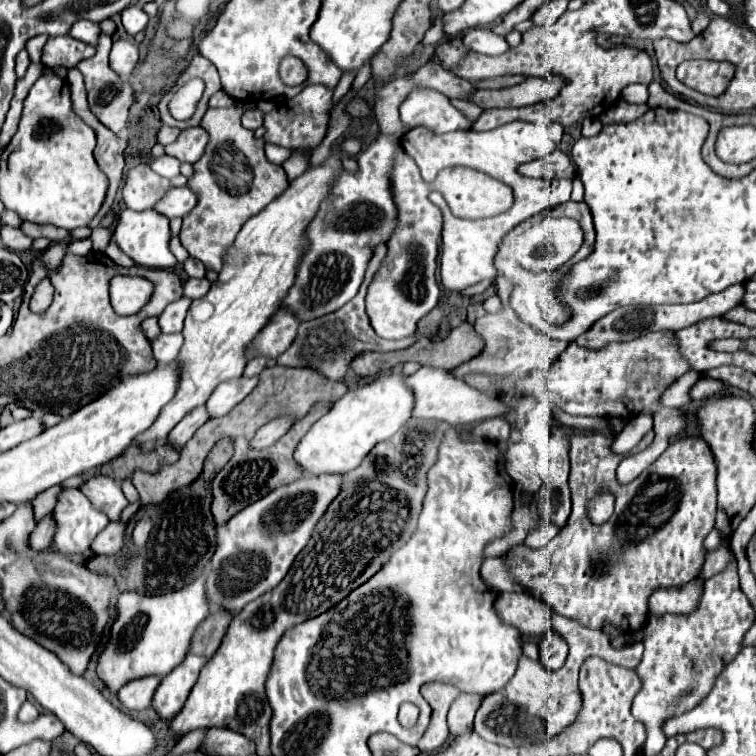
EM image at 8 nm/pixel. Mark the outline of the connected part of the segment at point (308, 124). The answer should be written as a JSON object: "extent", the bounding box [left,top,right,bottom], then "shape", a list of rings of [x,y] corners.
{"extent":[264,84,332,150],"shape":[[[312,84],[312,86],[304,86],[304,90],[300,94],[296,94],[290,100],[280,102],[272,112],[268,112],[264,116],[264,140],[270,144],[278,144],[282,148],[294,150],[294,148],[316,148],[326,132],[330,114],[328,110],[332,108],[332,90],[322,86],[322,84]]]}

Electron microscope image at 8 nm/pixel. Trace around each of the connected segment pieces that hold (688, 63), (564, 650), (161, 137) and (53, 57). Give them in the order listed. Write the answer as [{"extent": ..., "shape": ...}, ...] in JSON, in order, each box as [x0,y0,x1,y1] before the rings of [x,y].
[{"extent":[676,60,734,94],"shape":[[[686,60],[676,70],[676,77],[686,86],[702,94],[722,94],[726,84],[734,76],[734,64],[730,62],[708,62],[708,60]]]},{"extent":[540,634,568,670],"shape":[[[548,634],[540,642],[540,654],[542,654],[542,662],[550,670],[558,670],[564,664],[566,656],[568,656],[568,644],[562,636]]]},{"extent":[158,126,180,146],"shape":[[[162,126],[160,132],[158,132],[158,144],[162,146],[168,146],[172,140],[176,140],[180,134],[178,128],[170,128],[170,126]]]},{"extent":[42,36,96,68],"shape":[[[52,36],[44,46],[42,64],[48,68],[56,68],[56,66],[74,68],[80,60],[94,56],[94,52],[96,52],[94,46],[74,40],[72,36]]]}]

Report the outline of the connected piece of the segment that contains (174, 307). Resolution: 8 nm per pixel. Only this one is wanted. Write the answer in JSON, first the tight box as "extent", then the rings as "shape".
{"extent":[160,298,190,334],"shape":[[[180,298],[174,304],[170,304],[162,316],[160,316],[160,328],[162,334],[172,334],[172,332],[182,332],[184,326],[184,318],[186,318],[186,310],[190,306],[190,300]]]}

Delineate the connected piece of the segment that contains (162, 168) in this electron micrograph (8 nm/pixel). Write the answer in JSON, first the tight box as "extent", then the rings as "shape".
{"extent":[152,156,180,178],"shape":[[[160,156],[160,158],[156,158],[152,164],[152,170],[156,172],[156,174],[160,174],[160,176],[164,176],[164,178],[174,178],[174,176],[178,176],[180,174],[180,162],[178,160],[174,160],[174,158],[170,158],[170,156]]]}

